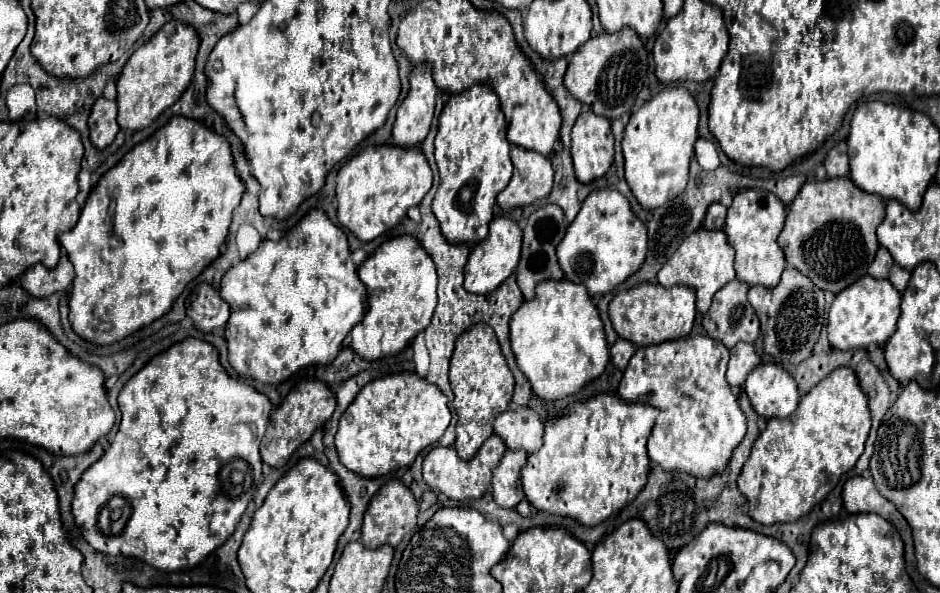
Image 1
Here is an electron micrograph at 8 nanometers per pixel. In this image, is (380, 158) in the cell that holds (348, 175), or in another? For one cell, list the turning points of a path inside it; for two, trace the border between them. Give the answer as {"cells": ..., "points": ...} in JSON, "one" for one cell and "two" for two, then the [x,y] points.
{"cells":"one","points":[[361,162]]}

